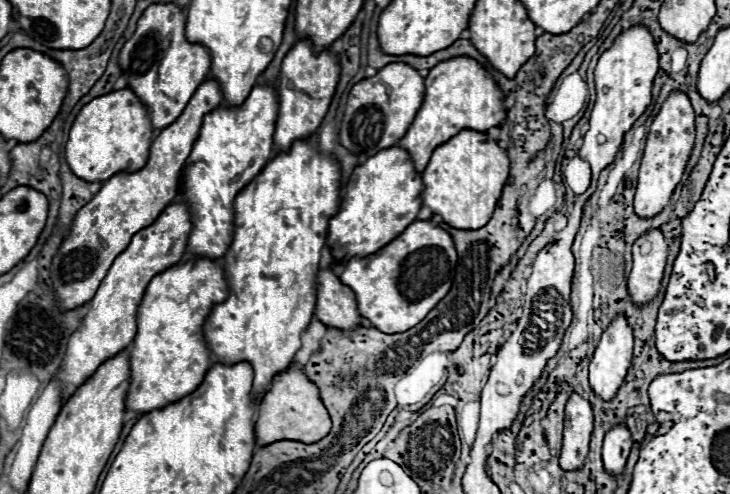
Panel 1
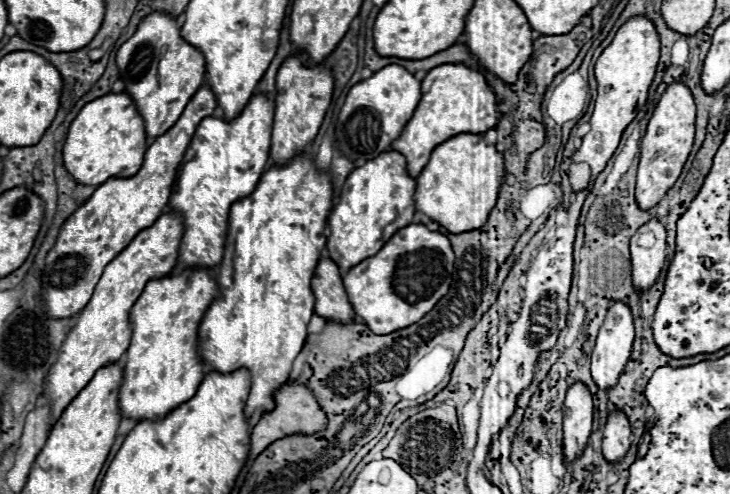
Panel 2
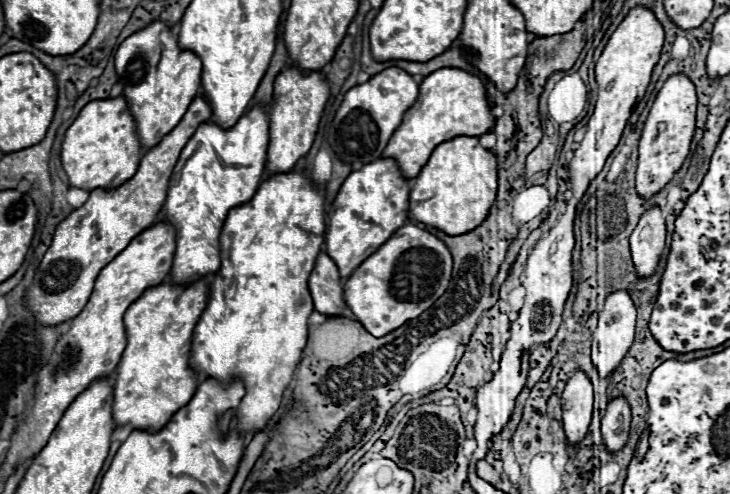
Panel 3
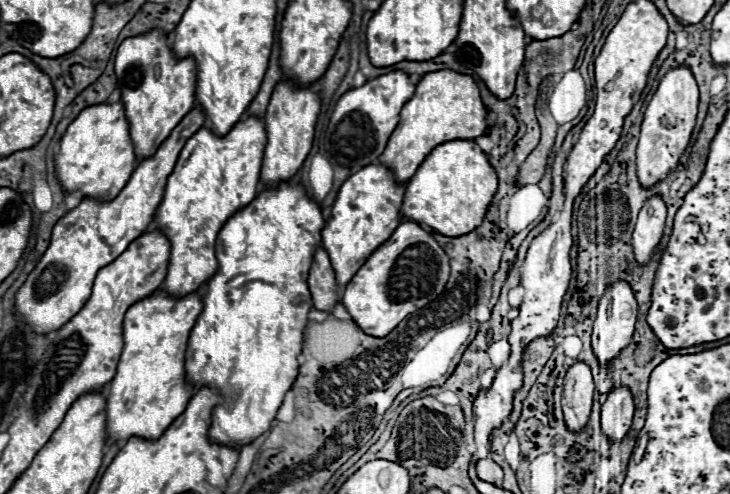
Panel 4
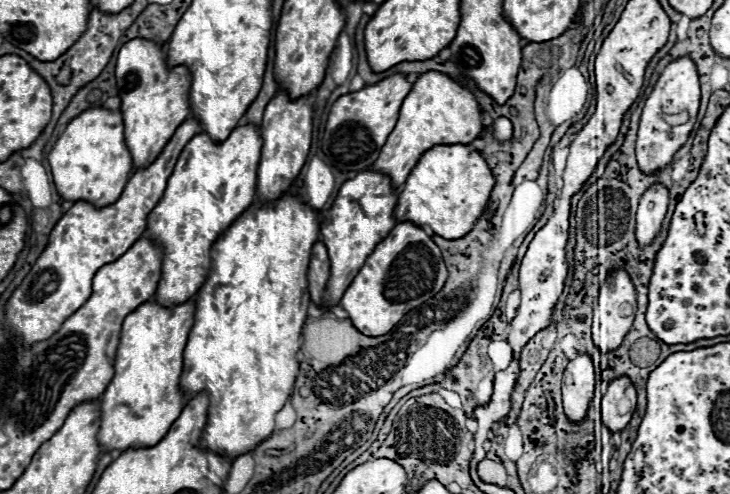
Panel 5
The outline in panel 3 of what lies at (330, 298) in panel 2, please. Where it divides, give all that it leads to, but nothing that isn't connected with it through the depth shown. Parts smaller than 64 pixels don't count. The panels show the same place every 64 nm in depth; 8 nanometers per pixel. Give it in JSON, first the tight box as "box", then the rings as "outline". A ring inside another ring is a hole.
{"box":[308,252,346,316],"outline":[[[320,252],[318,260],[316,260],[308,286],[310,286],[312,298],[314,298],[314,308],[320,314],[340,316],[346,310],[344,290],[342,290],[342,280],[340,280],[338,268],[330,260],[330,256],[326,256],[324,252]]]}

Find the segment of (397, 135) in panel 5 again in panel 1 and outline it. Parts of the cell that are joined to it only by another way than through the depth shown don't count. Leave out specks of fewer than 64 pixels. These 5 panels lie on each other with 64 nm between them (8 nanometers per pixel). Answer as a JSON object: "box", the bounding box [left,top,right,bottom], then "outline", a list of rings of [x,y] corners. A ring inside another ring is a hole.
{"box":[398,56,506,172],"outline":[[[456,56],[438,62],[430,74],[426,76],[426,96],[424,104],[418,110],[412,126],[404,134],[404,138],[398,140],[398,146],[406,148],[414,160],[416,172],[422,172],[432,156],[432,152],[448,142],[452,136],[456,136],[462,130],[478,130],[486,132],[488,128],[500,126],[506,118],[504,108],[504,94],[494,82],[492,74],[478,64],[474,58],[468,56]]]}

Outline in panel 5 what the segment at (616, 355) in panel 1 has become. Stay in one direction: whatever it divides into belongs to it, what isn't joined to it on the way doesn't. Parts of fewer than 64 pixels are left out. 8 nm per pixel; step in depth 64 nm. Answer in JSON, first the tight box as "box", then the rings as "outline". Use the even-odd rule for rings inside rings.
{"box":[592,270,636,354],"outline":[[[624,270],[610,274],[600,288],[598,304],[594,308],[594,324],[592,324],[592,340],[602,354],[608,354],[610,350],[618,350],[618,346],[622,346],[626,334],[634,324],[634,316],[636,316],[636,290],[630,282],[630,276]]]}

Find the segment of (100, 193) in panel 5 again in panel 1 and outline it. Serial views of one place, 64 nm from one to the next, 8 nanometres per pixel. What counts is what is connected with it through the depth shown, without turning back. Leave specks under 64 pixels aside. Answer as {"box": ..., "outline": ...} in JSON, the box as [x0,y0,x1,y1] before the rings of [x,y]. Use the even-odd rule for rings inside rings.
{"box":[66,90,152,182],"outline":[[[114,90],[88,102],[76,116],[66,144],[66,162],[86,182],[104,182],[118,172],[140,170],[150,154],[152,126],[148,106],[130,90]]]}

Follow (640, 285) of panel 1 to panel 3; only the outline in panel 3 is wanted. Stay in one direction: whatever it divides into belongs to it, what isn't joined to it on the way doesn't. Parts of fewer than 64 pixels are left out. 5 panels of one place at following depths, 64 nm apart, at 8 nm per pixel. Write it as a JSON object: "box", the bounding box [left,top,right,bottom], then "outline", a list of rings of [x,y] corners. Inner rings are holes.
{"box":[630,208,666,278],"outline":[[[650,208],[638,222],[630,236],[630,250],[636,274],[640,278],[650,278],[656,272],[660,256],[664,252],[666,224],[660,208]]]}

